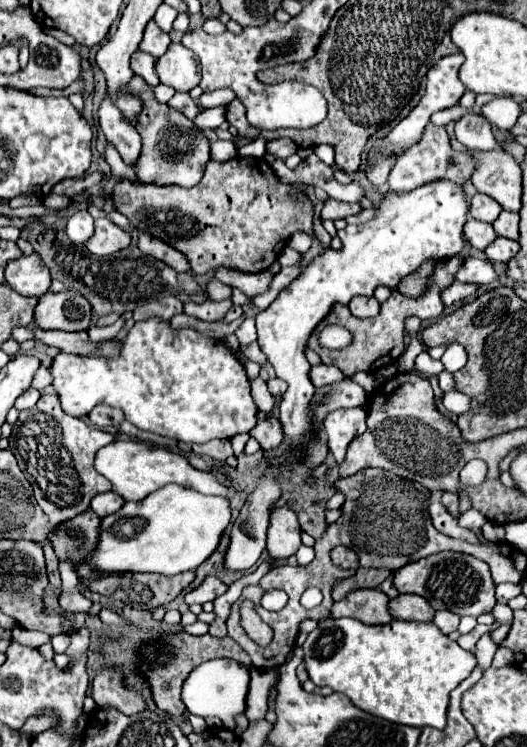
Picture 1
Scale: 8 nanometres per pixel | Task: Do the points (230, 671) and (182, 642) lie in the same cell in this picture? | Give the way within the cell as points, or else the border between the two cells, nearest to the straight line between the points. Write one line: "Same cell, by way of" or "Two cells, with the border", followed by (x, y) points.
Two cells, with the border (186, 710), (181, 696), (182, 687), (187, 676), (197, 666), (217, 658), (230, 658), (250, 667)

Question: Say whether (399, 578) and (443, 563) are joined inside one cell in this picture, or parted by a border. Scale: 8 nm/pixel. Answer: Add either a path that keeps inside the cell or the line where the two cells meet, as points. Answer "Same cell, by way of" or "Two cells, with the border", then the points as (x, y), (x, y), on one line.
Same cell, by way of (422, 571)

